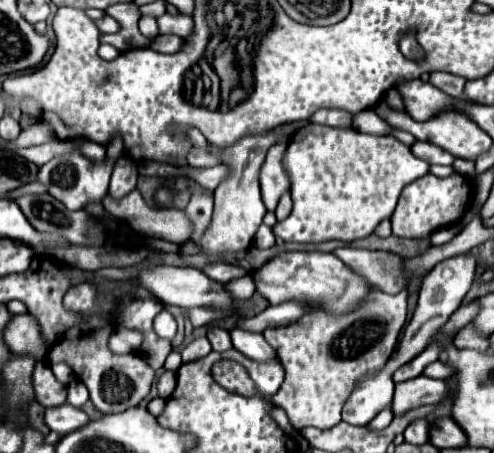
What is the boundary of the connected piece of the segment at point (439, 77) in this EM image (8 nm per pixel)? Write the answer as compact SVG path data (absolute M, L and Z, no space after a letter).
M431 72L431 80L429 80L435 88L443 90L447 96L463 100L463 102L471 102L465 98L463 94L463 86L465 86L465 78L463 76L455 76L449 72Z

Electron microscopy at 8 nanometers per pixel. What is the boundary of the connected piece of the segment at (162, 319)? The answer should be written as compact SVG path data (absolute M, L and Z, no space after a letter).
M163 308L163 310L161 310L161 314L157 314L155 324L157 324L157 334L159 334L161 338L173 340L175 332L177 332L177 322L175 322L175 318L171 316L171 312L169 312L169 310L165 310L165 308Z

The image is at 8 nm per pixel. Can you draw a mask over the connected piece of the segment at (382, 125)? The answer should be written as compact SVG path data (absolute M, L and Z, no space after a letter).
M363 110L355 114L353 128L365 134L389 134L391 132L391 126L385 120L381 120L373 110Z

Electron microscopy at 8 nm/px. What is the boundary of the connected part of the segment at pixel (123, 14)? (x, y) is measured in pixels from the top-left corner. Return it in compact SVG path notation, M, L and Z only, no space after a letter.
M118 3L107 8L107 16L119 22L119 34L101 34L103 44L115 46L121 54L132 49L148 47L150 40L144 37L138 27L139 8L135 3Z

